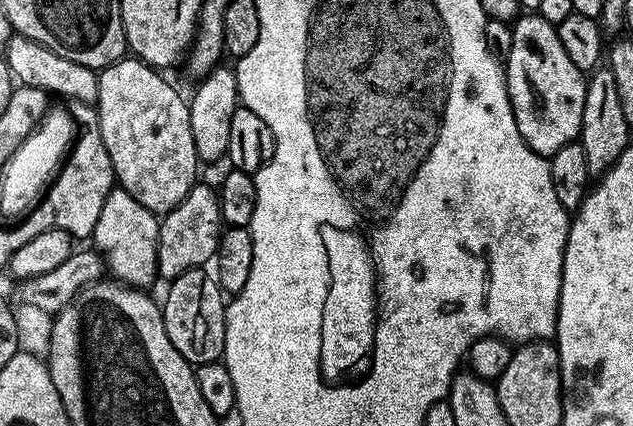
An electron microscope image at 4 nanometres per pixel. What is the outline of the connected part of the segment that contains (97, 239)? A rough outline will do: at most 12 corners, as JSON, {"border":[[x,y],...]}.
{"border":[[126,190],[100,208],[92,242],[119,283],[150,288],[159,219]]}

